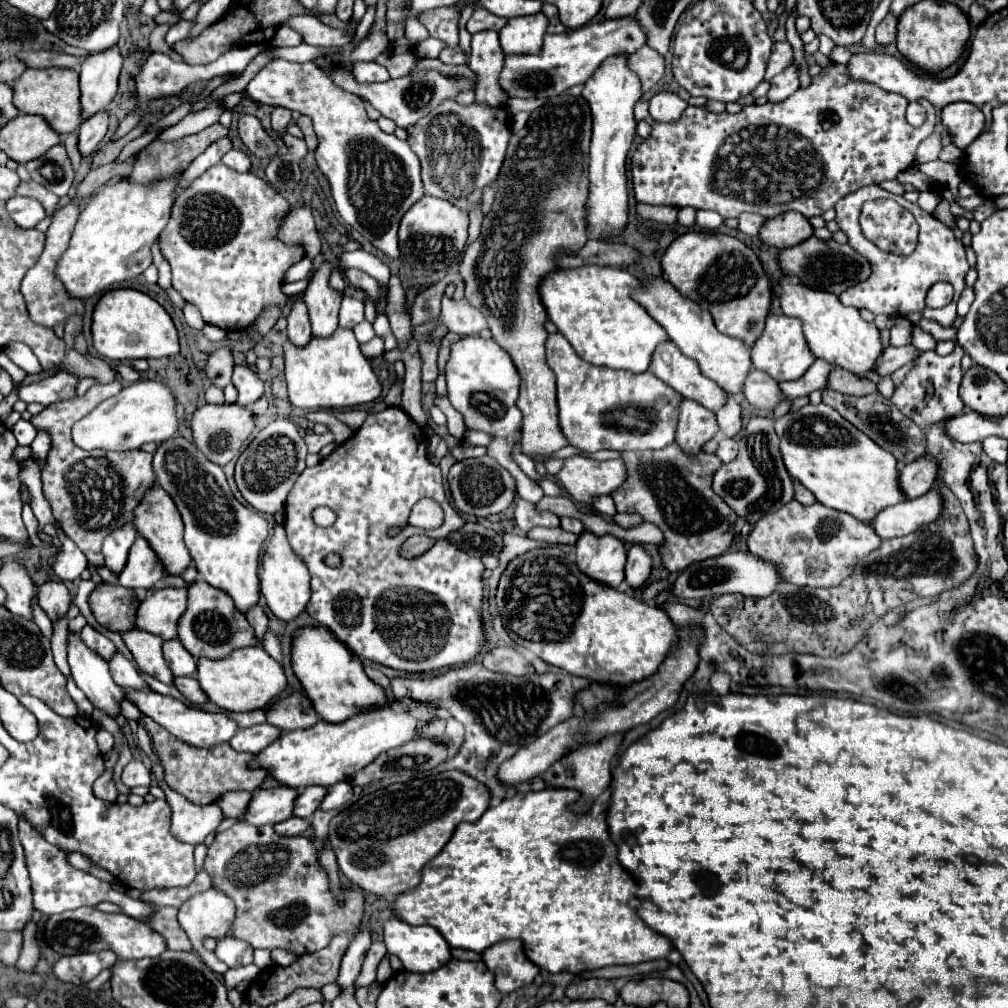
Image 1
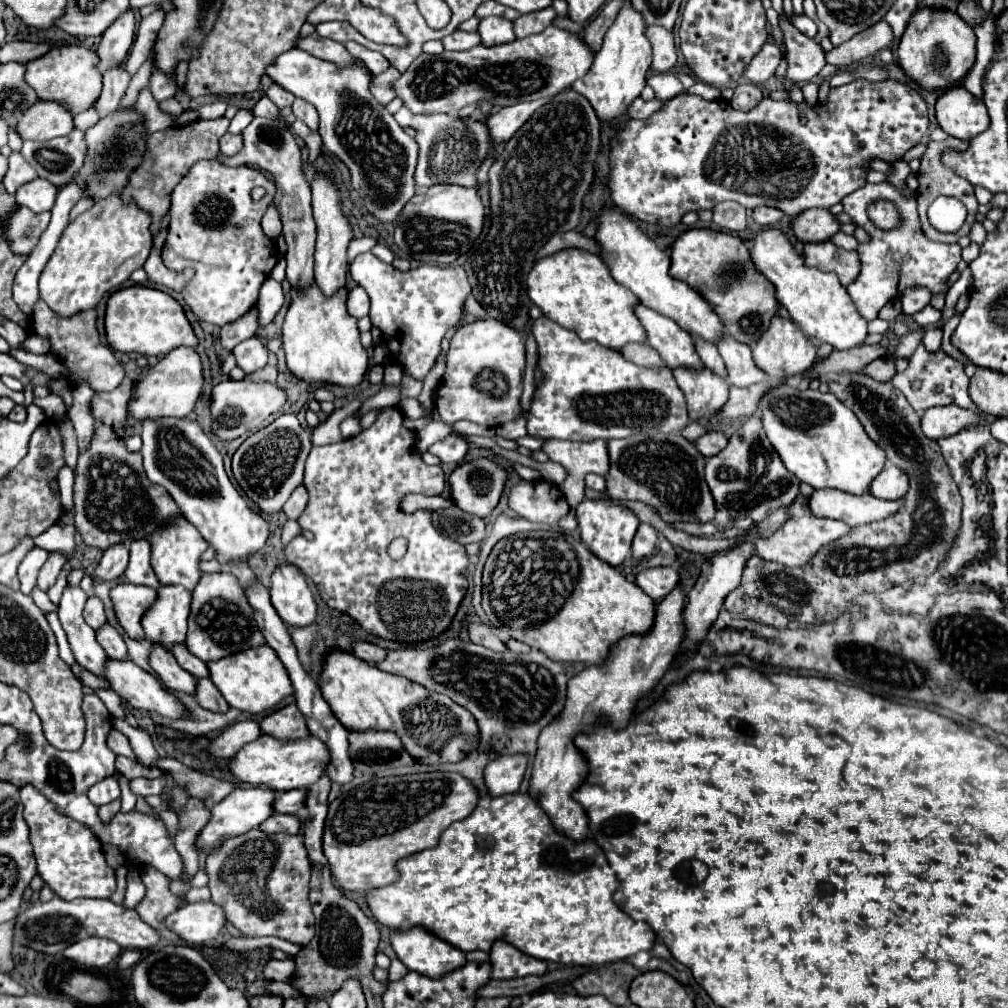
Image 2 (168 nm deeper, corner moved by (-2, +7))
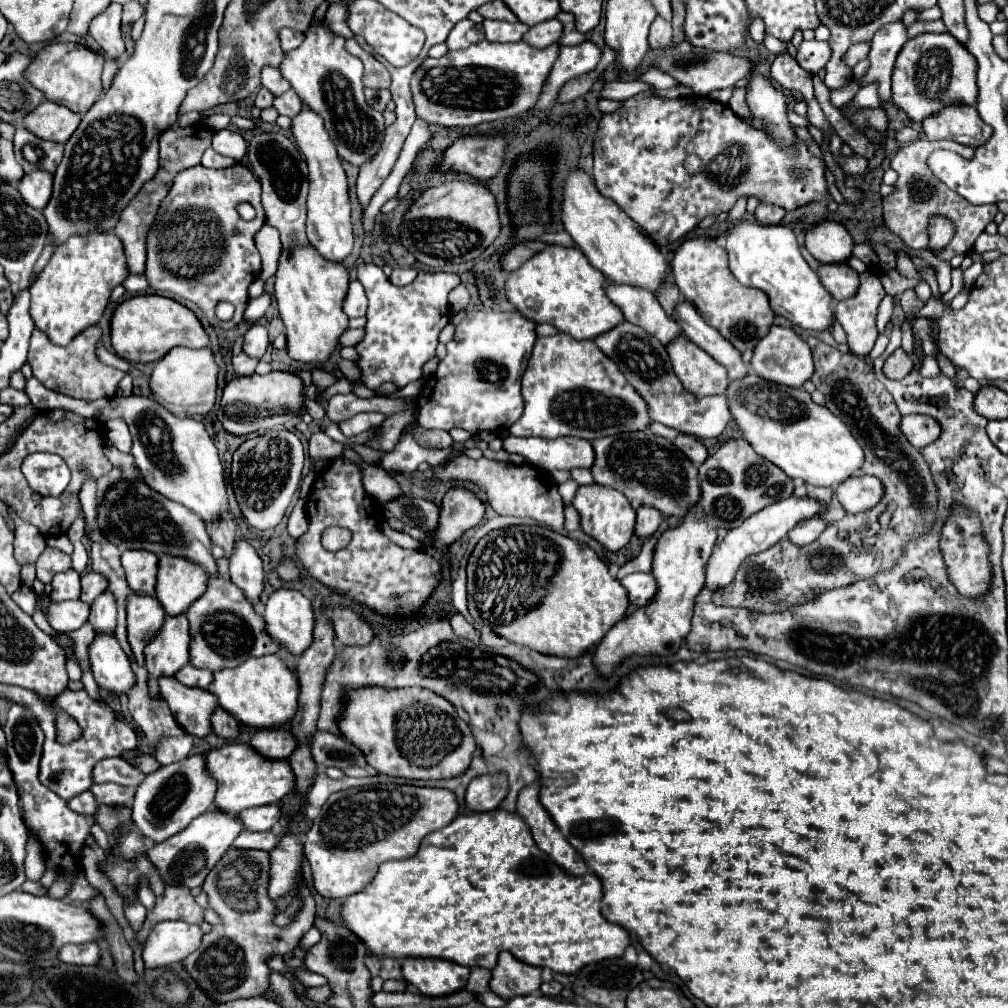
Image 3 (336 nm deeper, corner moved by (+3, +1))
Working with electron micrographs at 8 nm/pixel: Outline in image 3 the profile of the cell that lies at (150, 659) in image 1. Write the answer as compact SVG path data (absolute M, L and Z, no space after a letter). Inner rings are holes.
M161 676L159 692L167 700L179 726L193 736L205 738L209 730L209 716L217 706L217 696L203 688L189 688L171 676Z

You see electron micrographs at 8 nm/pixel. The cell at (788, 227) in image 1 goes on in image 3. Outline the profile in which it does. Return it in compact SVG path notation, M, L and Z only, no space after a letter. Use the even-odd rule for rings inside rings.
M819 220L807 228L805 248L821 264L841 264L851 256L853 238L841 222Z

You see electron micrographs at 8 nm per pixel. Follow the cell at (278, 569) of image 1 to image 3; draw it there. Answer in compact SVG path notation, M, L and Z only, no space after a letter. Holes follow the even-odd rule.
M275 590L263 610L267 634L287 652L299 656L309 648L313 638L315 614L311 600L299 590Z

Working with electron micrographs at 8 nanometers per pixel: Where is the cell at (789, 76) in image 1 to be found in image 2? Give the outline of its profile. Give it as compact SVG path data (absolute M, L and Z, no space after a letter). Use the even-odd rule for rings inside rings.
M786 16L780 18L780 28L784 32L786 44L786 58L788 58L788 72L786 78L792 82L802 82L814 78L826 66L826 52L822 46L798 32Z

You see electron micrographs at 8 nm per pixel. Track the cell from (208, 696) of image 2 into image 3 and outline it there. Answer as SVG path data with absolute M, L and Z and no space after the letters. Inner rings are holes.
M217 706L217 710L213 710L211 730L213 730L219 738L227 738L227 740L237 738L237 734L239 734L237 720L235 720L229 712L225 712L221 706Z

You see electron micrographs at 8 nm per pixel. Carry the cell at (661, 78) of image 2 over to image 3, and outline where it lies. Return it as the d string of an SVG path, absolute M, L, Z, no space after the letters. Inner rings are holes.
M615 80L607 82L605 88L601 90L601 96L610 100L629 100L633 94L639 94L641 90L651 90L653 86L641 80Z

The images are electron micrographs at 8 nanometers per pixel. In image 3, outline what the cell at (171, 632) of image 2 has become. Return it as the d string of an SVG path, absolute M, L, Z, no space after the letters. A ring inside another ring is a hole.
M185 614L183 616L165 616L165 622L163 622L161 630L145 646L145 668L149 672L149 690L151 690L151 694L153 696L159 694L157 678L161 674L173 676L185 664L189 664L189 622L187 622Z

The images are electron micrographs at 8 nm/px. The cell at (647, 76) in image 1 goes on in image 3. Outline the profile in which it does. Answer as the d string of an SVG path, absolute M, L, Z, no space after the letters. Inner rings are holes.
M657 16L657 20L653 20L653 24L649 28L649 46L653 50L671 46L671 24L667 20L663 20L659 16Z

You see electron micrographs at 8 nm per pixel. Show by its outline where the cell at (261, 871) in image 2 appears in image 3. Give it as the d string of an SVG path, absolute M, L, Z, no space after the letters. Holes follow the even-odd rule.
M229 848L225 852L225 856L215 864L215 868L211 868L201 890L209 896L209 906L221 916L221 924L213 926L213 930L203 936L201 948L197 948L197 952L193 952L189 958L185 958L185 962L183 962L185 968L189 970L191 978L215 1002L229 1002L229 1000L237 1000L237 998L263 996L263 992L267 990L269 972L271 972L267 966L269 958L285 956L287 952L291 952L313 926L315 900L307 888L307 882L301 878L301 896L303 896L301 908L297 910L297 916L293 918L293 922L289 922L285 928L273 924L275 914L277 914L277 908L275 908L277 904L273 904L273 900L269 900L269 894L267 894L267 890L269 890L269 852Z

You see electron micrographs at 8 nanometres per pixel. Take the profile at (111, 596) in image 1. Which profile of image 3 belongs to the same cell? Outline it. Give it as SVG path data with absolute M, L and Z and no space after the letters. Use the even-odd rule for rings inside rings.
M137 592L129 596L125 610L127 610L127 638L137 664L143 666L145 664L143 648L153 638L153 634L163 626L165 610L153 596Z

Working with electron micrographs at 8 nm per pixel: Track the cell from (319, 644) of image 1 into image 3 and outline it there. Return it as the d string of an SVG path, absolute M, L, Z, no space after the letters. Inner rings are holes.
M357 688L353 696L349 696L349 704L345 704L345 716L341 716L341 736L345 736L351 744L363 750L371 768L379 774L401 776L413 780L437 780L437 778L453 778L463 774L477 750L477 742L471 726L459 718L457 708L445 698L429 692L425 688Z

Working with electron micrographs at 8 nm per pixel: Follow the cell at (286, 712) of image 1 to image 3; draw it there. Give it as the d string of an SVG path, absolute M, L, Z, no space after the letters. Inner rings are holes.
M269 728L269 730L257 730L253 736L251 736L251 742L253 748L257 752L261 752L263 756L267 758L275 758L275 760L281 760L281 758L289 758L291 752L295 750L297 742L293 738L293 734L289 730L283 730L283 728Z

